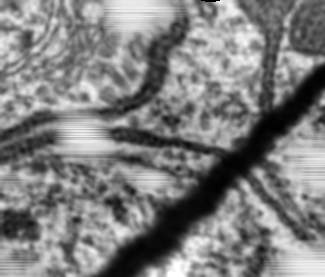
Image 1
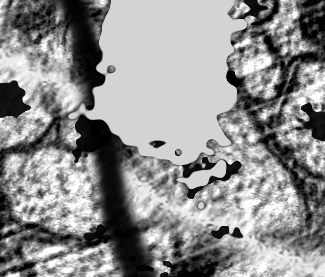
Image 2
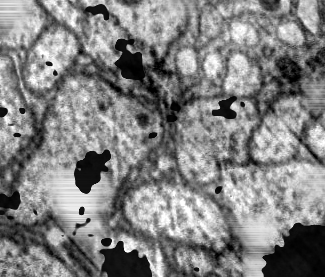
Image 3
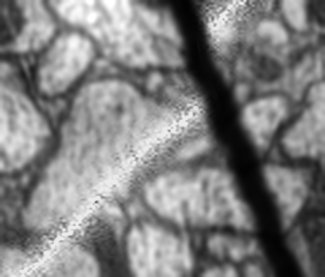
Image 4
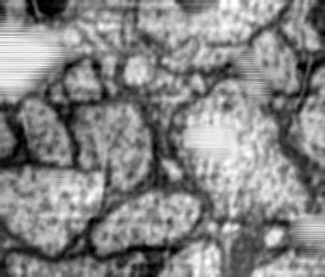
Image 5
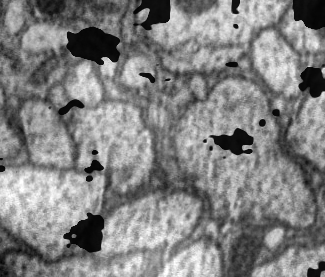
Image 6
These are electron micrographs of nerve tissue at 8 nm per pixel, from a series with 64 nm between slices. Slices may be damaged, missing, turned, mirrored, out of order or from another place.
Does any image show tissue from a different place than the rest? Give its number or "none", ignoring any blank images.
1

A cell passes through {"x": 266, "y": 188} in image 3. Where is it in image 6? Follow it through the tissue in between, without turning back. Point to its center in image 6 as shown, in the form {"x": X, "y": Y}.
{"x": 49, "y": 210}

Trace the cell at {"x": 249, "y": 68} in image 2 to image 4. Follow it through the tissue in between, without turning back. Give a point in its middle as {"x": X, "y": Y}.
{"x": 59, "y": 67}

